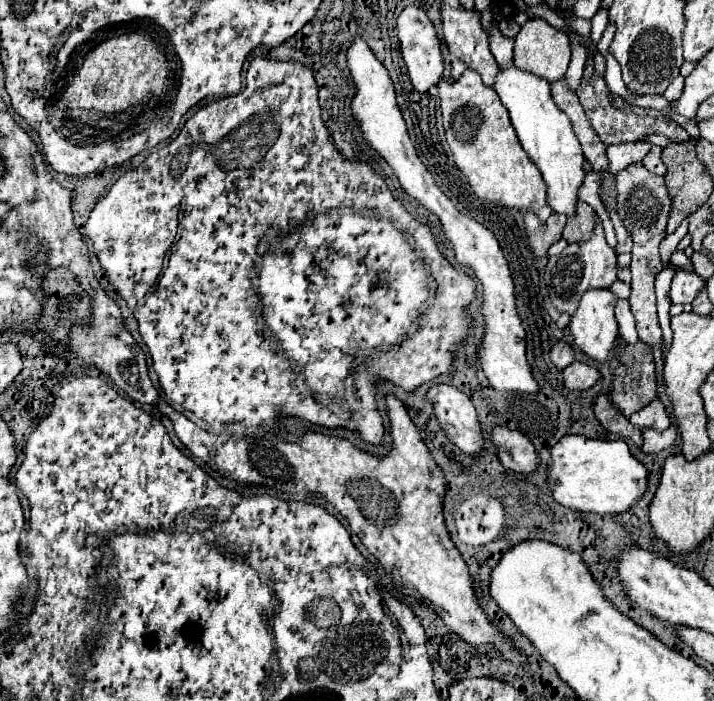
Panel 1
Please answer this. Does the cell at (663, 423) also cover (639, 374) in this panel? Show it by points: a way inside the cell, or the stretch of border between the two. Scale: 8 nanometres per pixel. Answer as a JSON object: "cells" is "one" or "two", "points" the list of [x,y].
{"cells":"two","points":[[629,419],[635,412],[645,408],[647,404],[658,398]]}

